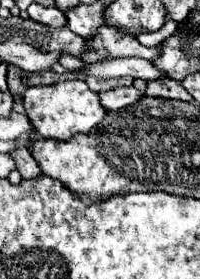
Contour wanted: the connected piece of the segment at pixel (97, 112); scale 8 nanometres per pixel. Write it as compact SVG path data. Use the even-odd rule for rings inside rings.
M65 80L51 86L27 88L23 94L23 104L33 128L43 138L53 140L69 140L73 138L73 134L87 134L95 124L103 120L107 112L99 102L99 94L81 80Z

